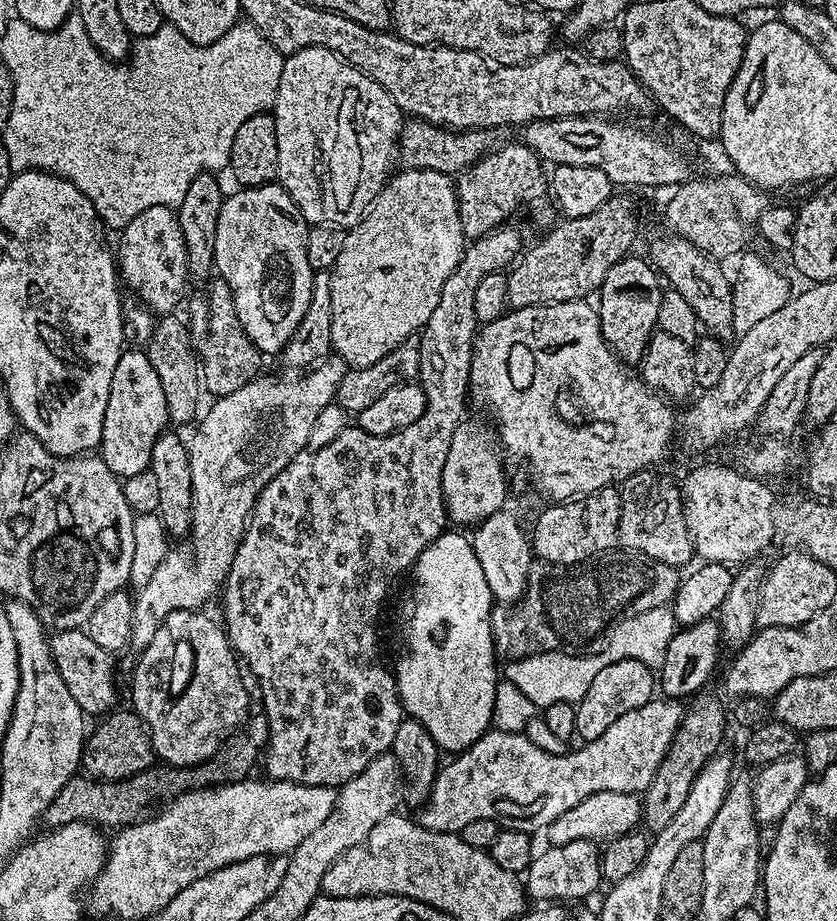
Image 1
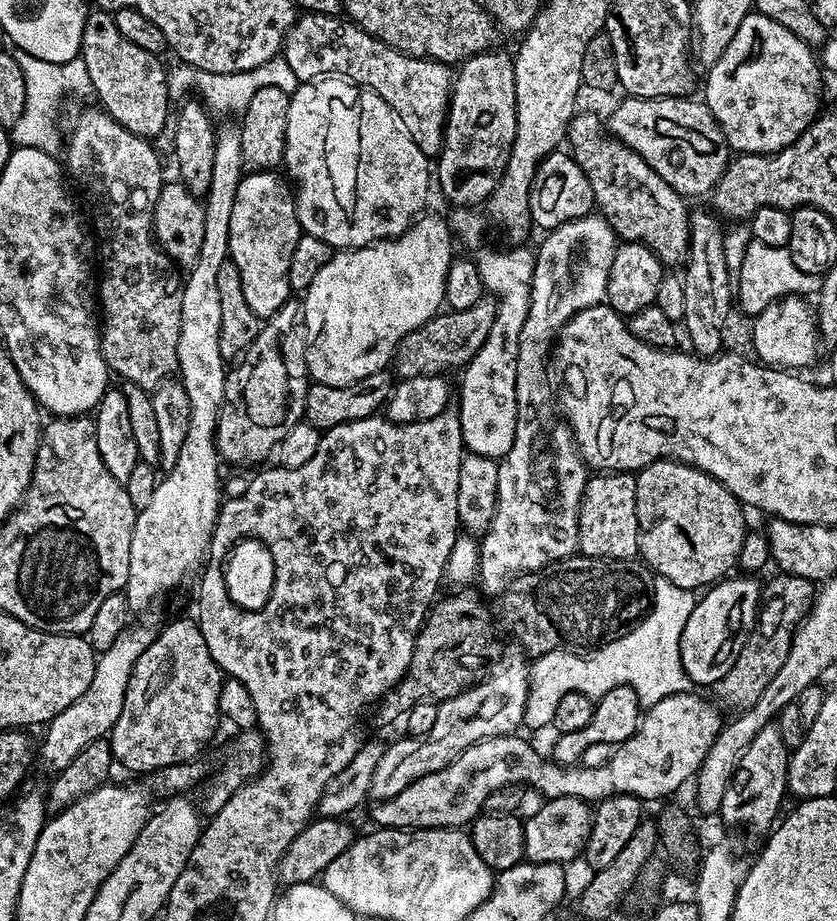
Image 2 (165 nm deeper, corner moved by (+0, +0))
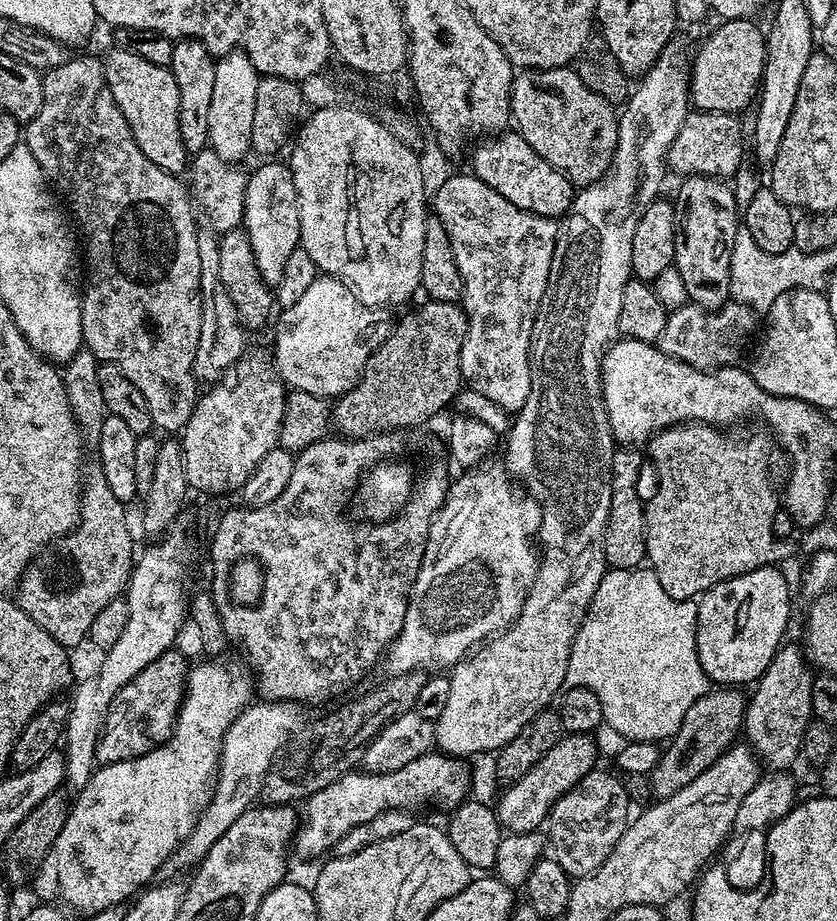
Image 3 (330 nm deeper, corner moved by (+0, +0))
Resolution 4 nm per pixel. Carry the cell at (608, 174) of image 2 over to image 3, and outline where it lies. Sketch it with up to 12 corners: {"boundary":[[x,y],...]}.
{"boundary":[[568,66],[513,79],[511,119],[578,188],[612,165],[618,112]]}

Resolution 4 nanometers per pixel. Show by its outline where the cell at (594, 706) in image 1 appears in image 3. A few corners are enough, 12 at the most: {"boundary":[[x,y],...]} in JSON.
{"boundary":[[564,734],[495,801],[501,829],[534,832],[597,767],[588,734]]}

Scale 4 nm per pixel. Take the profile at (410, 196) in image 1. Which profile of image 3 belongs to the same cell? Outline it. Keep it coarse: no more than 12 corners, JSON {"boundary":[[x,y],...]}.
{"boundary":[[321,275],[279,316],[289,389],[339,398],[390,331]]}

